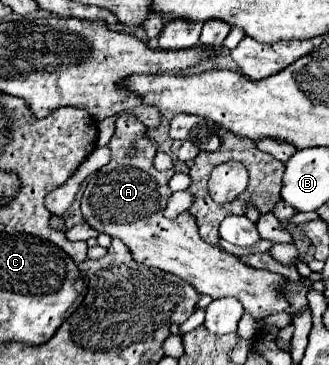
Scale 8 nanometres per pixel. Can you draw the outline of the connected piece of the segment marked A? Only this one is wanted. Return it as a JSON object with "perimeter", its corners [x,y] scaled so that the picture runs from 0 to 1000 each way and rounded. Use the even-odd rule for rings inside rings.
{"perimeter":[[[398,307],[356,318],[350,367],[325,400],[337,411],[337,444],[295,466],[289,504],[264,504],[246,542],[252,603],[277,625],[331,641],[337,652],[362,652],[422,723],[489,734],[495,745],[562,762],[605,805],[635,805],[641,816],[720,816],[745,855],[781,877],[824,855],[866,849],[903,860],[921,849],[933,833],[933,795],[921,784],[897,784],[854,751],[745,729],[720,701],[629,668],[605,647],[593,597],[574,581],[550,581],[526,603],[502,597],[495,581],[520,542],[508,499],[526,482],[526,466],[477,471],[465,460],[477,400],[447,378],[441,345],[410,329]],[[392,411],[410,416],[404,433],[386,427]]]}

